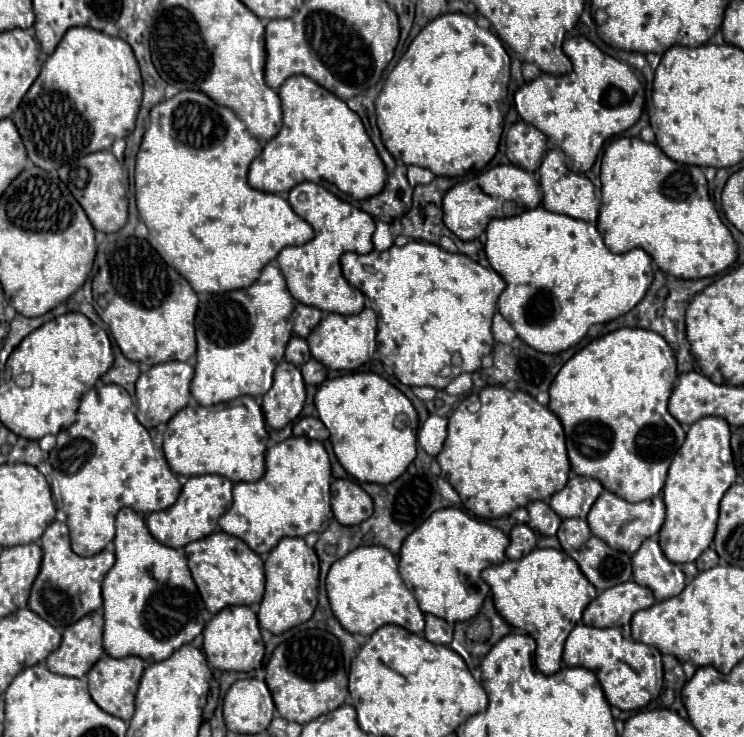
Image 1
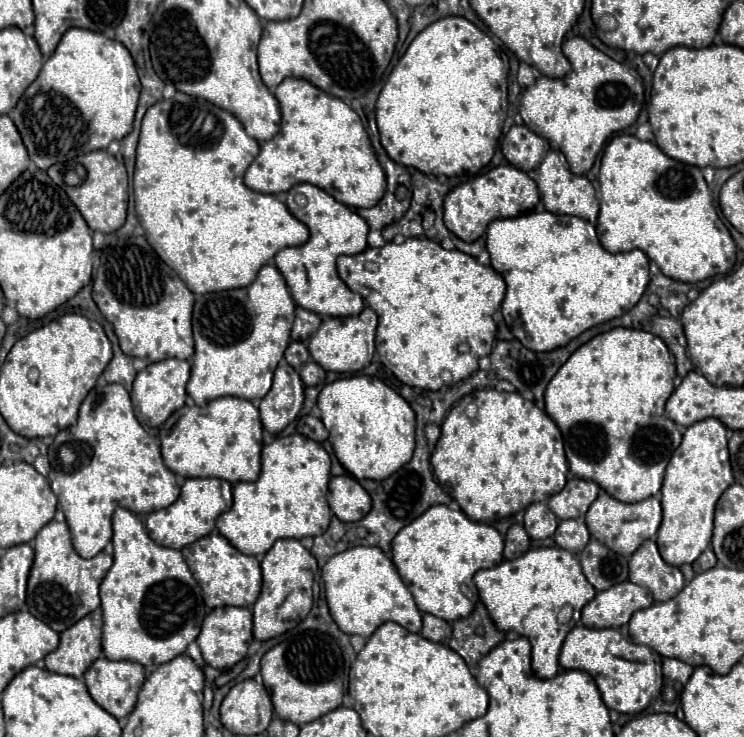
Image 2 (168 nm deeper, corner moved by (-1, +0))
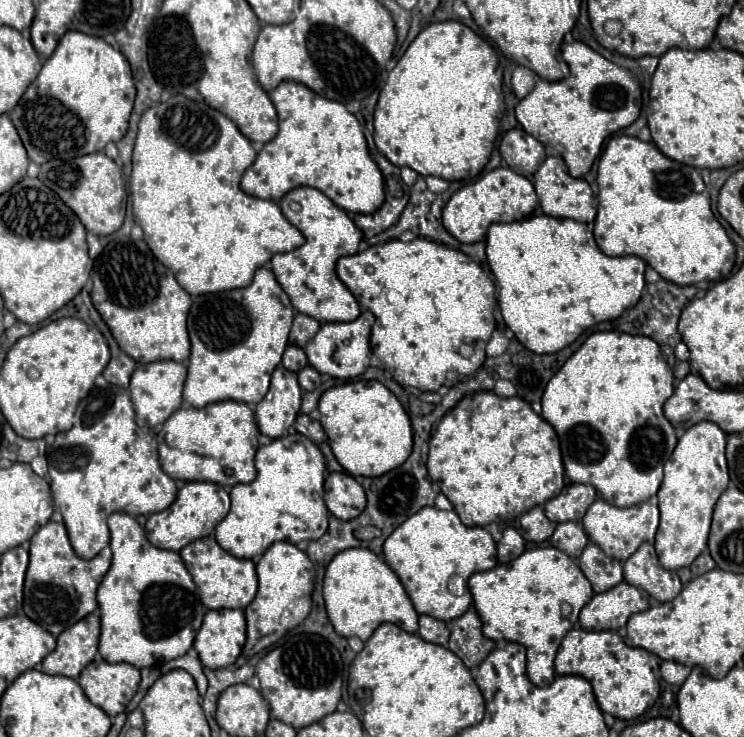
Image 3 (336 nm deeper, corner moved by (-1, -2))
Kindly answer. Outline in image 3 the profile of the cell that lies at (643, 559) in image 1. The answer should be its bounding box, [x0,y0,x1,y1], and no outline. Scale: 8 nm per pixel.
[624,544,682,602]

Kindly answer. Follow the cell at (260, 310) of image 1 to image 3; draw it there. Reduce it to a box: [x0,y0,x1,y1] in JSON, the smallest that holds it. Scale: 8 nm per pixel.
[183,266,294,408]

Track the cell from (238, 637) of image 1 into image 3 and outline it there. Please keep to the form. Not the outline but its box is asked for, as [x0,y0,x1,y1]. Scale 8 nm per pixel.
[194,610,246,668]

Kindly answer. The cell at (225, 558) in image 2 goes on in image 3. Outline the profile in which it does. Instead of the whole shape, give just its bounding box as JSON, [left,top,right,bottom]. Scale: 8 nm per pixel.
[180,536,258,610]

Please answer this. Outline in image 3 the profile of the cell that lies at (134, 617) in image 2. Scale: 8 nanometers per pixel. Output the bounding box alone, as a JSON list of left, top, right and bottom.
[96,514,204,668]

